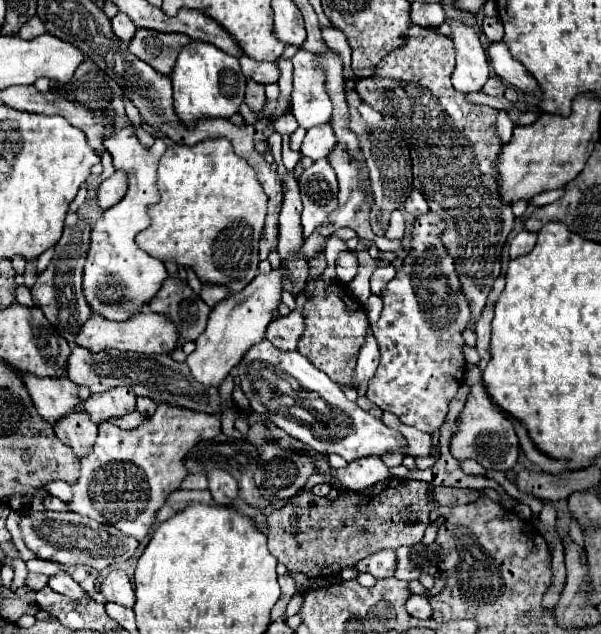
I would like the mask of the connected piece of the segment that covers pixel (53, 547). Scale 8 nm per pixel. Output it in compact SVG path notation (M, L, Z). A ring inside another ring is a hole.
M32 511L32 515L22 517L20 529L22 529L26 545L40 559L56 561L62 565L90 565L98 571L106 569L108 565L128 561L138 547L138 539L124 535L120 529L106 525L106 523L92 521L92 519L72 513L72 511L66 511L66 513L54 513L54 511L36 513L36 511Z

